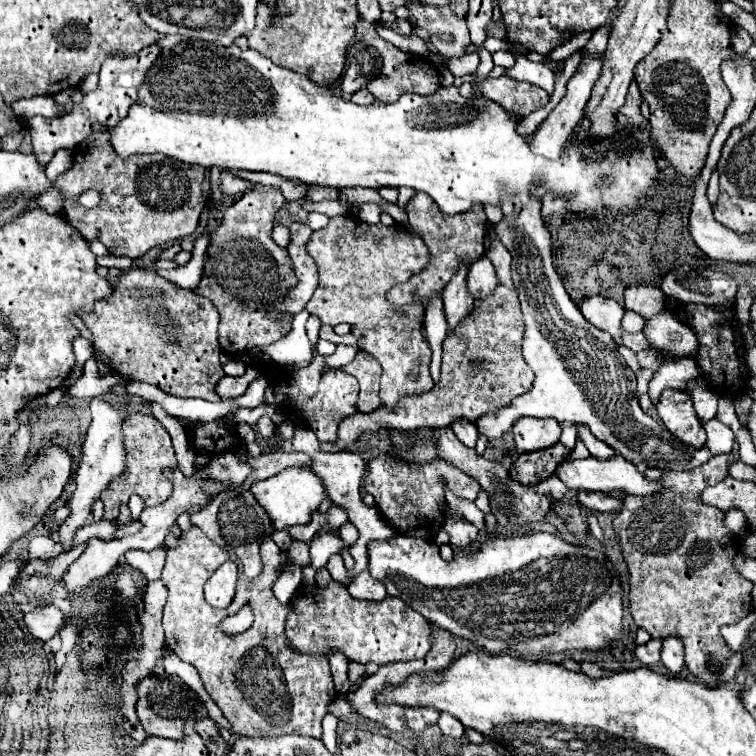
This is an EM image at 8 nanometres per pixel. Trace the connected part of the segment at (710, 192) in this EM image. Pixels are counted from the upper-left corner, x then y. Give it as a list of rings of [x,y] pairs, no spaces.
[[[715,168],[712,172],[706,195],[712,205],[716,203],[719,196],[719,173],[717,171],[717,168]]]

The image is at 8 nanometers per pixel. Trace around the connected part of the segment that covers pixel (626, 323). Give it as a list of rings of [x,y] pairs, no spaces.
[[[626,313],[622,319],[622,333],[638,333],[644,327],[644,319],[636,313]]]

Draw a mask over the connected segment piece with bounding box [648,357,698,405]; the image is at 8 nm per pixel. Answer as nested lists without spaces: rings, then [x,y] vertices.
[[[666,357],[660,365],[660,369],[654,373],[652,381],[648,383],[648,395],[652,399],[652,405],[658,403],[660,393],[666,387],[686,389],[686,383],[698,375],[698,369],[694,367],[694,361],[690,357]]]

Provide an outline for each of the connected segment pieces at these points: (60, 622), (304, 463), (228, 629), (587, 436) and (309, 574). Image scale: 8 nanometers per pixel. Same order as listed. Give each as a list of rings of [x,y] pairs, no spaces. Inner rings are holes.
[[[54,605],[36,607],[34,611],[24,613],[22,619],[24,619],[24,625],[30,631],[30,635],[40,641],[52,639],[58,633],[58,629],[64,627],[64,613]]]
[[[284,451],[268,453],[268,455],[262,453],[256,459],[252,459],[252,457],[242,457],[242,459],[252,465],[252,473],[244,481],[244,487],[240,487],[240,493],[250,489],[250,485],[254,481],[262,481],[262,479],[268,479],[268,477],[274,477],[274,475],[278,475],[280,471],[284,471],[288,467],[310,467],[312,465],[312,459],[306,453],[284,453]]]
[[[244,605],[236,615],[224,619],[224,623],[220,625],[224,633],[230,633],[230,635],[236,635],[236,633],[242,633],[246,629],[250,629],[254,621],[254,613],[252,613],[252,607],[250,605]]]
[[[576,427],[576,429],[578,429],[578,433],[580,433],[580,437],[582,437],[582,441],[588,447],[592,457],[596,457],[596,459],[610,459],[610,457],[616,455],[616,451],[612,447],[608,447],[604,441],[596,439],[588,429],[584,429],[584,427]]]
[[[318,533],[312,543],[310,543],[310,557],[312,557],[312,567],[304,567],[302,569],[302,581],[304,583],[314,583],[314,573],[322,567],[326,567],[328,559],[334,553],[342,553],[348,551],[350,547],[334,533]]]

